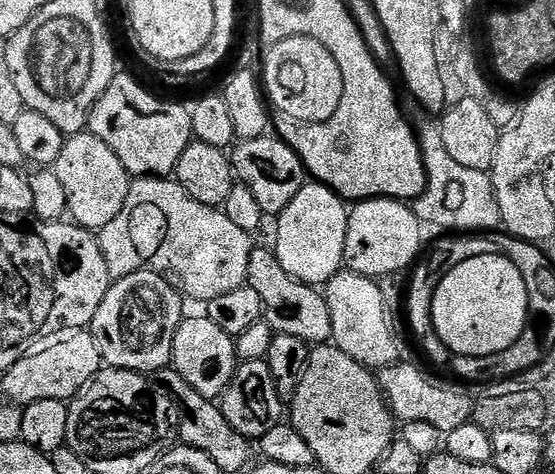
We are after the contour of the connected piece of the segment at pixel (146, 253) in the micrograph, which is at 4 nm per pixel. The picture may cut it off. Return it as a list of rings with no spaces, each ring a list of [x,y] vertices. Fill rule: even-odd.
[[[165,176],[130,181],[127,209],[99,232],[103,260],[107,260],[109,276],[113,280],[126,278],[140,270],[178,274],[185,282],[205,278],[217,266],[224,238],[223,290],[235,292],[235,288],[246,285],[255,249],[254,239],[226,218],[224,209],[199,204],[199,200],[187,196],[177,181],[170,181]]]

